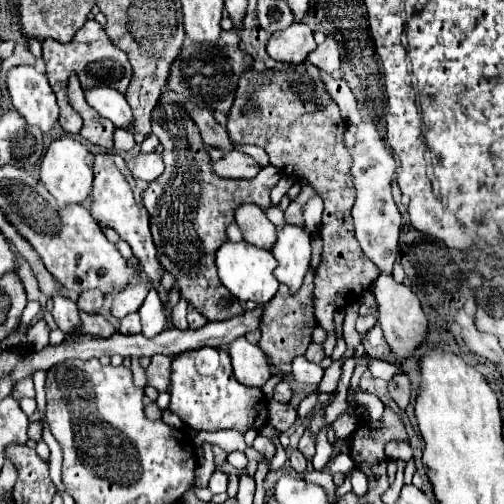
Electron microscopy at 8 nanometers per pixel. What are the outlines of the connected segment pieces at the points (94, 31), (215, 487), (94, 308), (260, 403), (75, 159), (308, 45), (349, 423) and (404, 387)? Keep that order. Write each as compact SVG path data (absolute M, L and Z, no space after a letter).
M88 20L84 24L84 28L78 30L78 34L74 36L74 40L70 44L60 44L56 40L46 40L44 44L44 62L46 62L46 76L50 80L50 86L58 98L58 106L60 106L60 124L68 134L78 134L82 128L82 120L78 116L78 112L74 112L74 108L68 104L68 92L66 92L66 82L70 72L78 72L80 84L82 88L90 88L90 86L110 86L118 92L126 92L128 82L132 78L132 66L128 62L126 52L122 52L120 48L114 48L114 44L110 44L110 38L106 36L106 32L102 30L102 26L96 20Z
M215 471L209 480L208 487L213 494L220 494L227 490L228 476Z
M96 290L96 294L94 294L94 292L82 292L76 304L78 304L78 308L80 308L82 312L96 314L96 312L102 308L102 304L104 304L104 296L98 294L98 290Z
M200 348L172 358L168 410L194 430L260 430L268 424L266 396L258 388L238 384L230 368L230 354L222 348Z
M66 136L54 140L40 164L40 182L56 198L58 204L82 204L92 192L92 160L94 156L86 150L84 144Z
M294 22L290 24L290 28L274 32L266 50L274 60L300 64L314 48L316 48L316 42L314 42L312 30L302 22Z
M343 414L331 425L335 432L335 442L343 440L355 431L359 418L349 414Z
M400 374L400 376L394 376L388 384L388 390L390 390L390 396L392 400L400 406L400 408L406 408L410 404L410 394L412 394L412 384L408 380L406 374Z

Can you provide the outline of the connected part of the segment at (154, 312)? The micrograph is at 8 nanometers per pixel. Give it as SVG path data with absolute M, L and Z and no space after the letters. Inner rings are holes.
M154 288L148 292L148 296L142 302L138 314L142 316L142 334L146 338L154 338L156 334L160 334L166 328L164 308L162 308L162 302L160 302L158 292Z

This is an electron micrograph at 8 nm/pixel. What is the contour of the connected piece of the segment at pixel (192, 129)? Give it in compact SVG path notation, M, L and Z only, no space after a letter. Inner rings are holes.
M172 90L162 92L162 96L160 96L160 100L158 100L154 112L152 112L152 134L164 146L162 158L164 158L166 170L160 178L150 182L150 186L144 190L142 198L144 198L144 206L150 214L150 228L152 228L152 236L154 236L154 244L156 244L156 250L158 250L160 264L176 276L176 284L180 286L182 296L202 316L206 316L208 320L214 320L214 322L228 320L228 318L232 318L234 296L222 286L222 282L218 278L218 272L216 272L214 256L216 256L218 248L228 240L226 228L236 222L234 212L240 204L256 204L263 211L269 206L270 192L276 182L280 180L280 170L274 168L272 164L268 164L252 180L224 180L220 176L214 176L212 160L210 160L208 148L204 146L202 138L200 138L198 126L188 116L188 112L184 108L184 98L176 92L172 92Z

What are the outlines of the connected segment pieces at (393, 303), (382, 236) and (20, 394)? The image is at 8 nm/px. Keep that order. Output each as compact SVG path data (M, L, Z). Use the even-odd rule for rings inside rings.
M386 274L378 276L374 296L378 302L378 312L380 312L378 324L384 332L384 338L390 346L390 352L398 360L410 358L412 352L426 340L426 334L428 334L428 320L426 320L426 314L420 306L420 300L416 298L416 294L410 288L406 288L404 284L398 284L394 278L390 278Z
M370 122L358 124L356 146L350 152L354 158L352 176L354 176L354 186L356 186L356 204L352 208L352 218L356 224L356 238L362 246L362 252L380 268L380 272L392 274L392 264L394 264L396 248L398 248L398 234L402 226L402 216L390 192L390 182L396 172L396 160L386 150L374 124Z
M26 378L26 380L18 382L16 388L14 388L14 392L12 392L12 398L16 398L16 400L18 400L18 398L24 398L24 396L28 396L28 398L34 398L34 396L36 396L32 378Z

